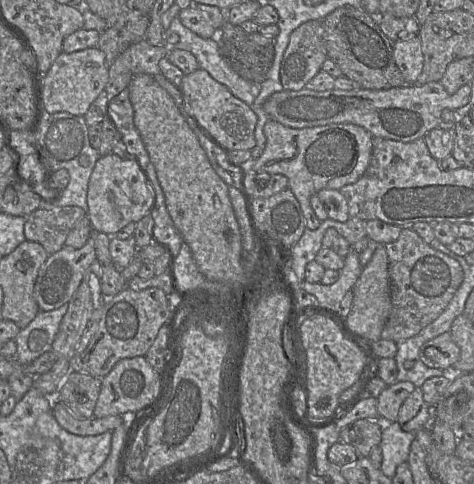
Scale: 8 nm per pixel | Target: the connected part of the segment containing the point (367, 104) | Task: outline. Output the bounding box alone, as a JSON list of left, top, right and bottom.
[263,81,451,142]

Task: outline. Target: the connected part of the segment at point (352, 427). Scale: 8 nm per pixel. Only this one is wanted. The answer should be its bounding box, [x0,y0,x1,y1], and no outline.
[340,419,383,457]

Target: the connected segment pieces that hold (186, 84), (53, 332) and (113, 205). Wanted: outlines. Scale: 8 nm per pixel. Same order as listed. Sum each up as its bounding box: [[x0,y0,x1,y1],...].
[[181,68,257,150],[17,304,68,366],[87,153,155,235]]

